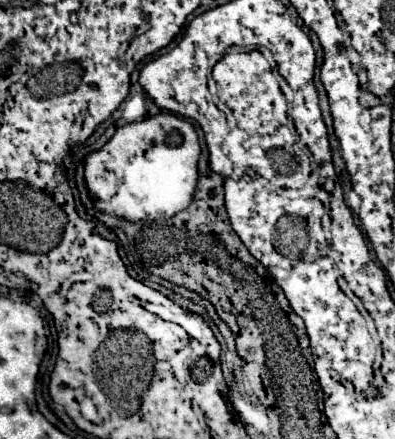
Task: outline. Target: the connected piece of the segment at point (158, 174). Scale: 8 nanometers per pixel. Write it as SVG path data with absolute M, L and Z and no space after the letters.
M157 114L117 128L101 150L89 152L83 158L85 186L97 210L127 222L173 218L193 198L199 154L195 128L187 120L175 114Z

